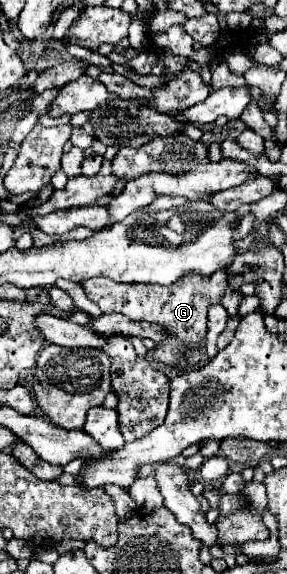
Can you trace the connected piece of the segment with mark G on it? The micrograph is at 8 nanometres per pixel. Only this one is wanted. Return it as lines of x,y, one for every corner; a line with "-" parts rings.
215,271
211,277
189,275
173,283
171,287
161,285
143,285
143,283
115,283
111,279
87,279
81,283
87,297
99,305
103,313
121,313
135,321
157,323
167,331
165,339
155,343
153,359
161,365
175,367
185,351
199,347
207,335
207,309
221,303
221,297
227,289
227,271

